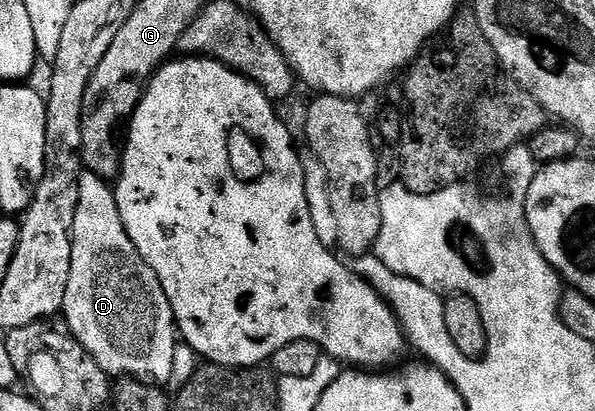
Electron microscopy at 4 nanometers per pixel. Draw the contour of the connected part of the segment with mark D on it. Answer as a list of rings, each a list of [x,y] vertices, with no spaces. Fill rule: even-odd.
[[[90,171],[80,173],[78,190],[78,210],[72,231],[72,261],[70,262],[70,282],[66,282],[66,298],[62,317],[68,325],[67,331],[88,352],[94,362],[109,378],[131,378],[145,386],[164,386],[176,368],[176,344],[178,329],[174,310],[148,263],[140,257],[134,242],[122,226],[118,214],[116,193],[107,181]]]

